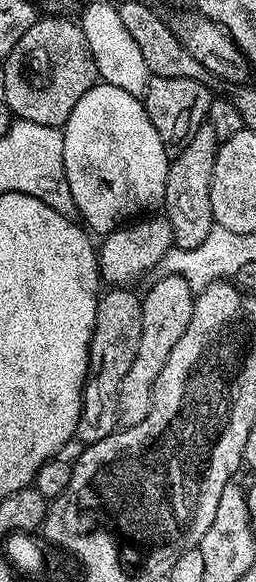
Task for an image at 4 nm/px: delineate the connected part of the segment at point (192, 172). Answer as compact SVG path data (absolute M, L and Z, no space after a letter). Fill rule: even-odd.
M204 125L193 132L189 144L176 158L170 159L167 168L165 196L161 206L165 211L167 223L173 228L173 243L178 249L192 250L209 236L215 225L213 208L209 204L209 184L213 180L213 164L219 151L221 139L213 132L213 128Z

